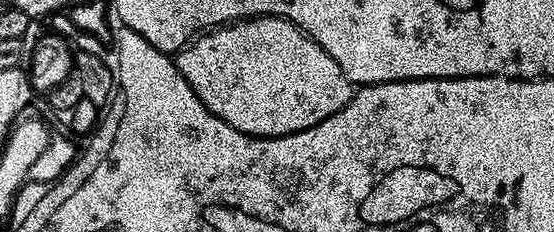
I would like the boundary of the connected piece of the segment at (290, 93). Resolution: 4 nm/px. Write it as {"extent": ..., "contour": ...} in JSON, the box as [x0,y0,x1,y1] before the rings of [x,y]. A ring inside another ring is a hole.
{"extent":[174,17,353,137],"contour":[[[252,17],[216,27],[174,54],[175,65],[197,99],[250,137],[284,137],[305,131],[351,102],[353,83],[325,51],[283,17]]]}

